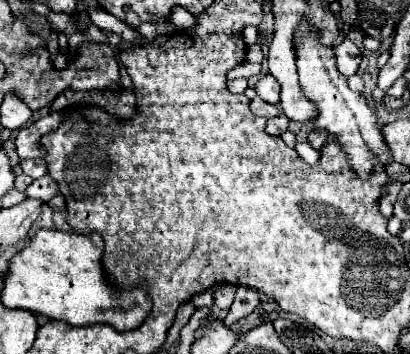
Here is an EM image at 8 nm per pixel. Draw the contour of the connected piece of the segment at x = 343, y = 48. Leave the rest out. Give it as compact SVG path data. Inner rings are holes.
M344 39L340 41L338 45L332 47L334 49L334 57L336 57L336 67L342 75L354 75L360 61L362 61L362 55L360 55L360 49L350 41L350 39Z

